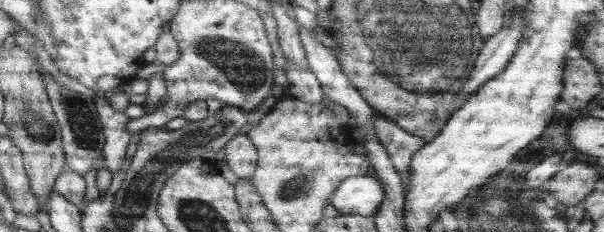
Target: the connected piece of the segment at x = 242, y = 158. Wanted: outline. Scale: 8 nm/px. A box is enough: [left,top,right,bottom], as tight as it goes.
[224,135,258,180]

